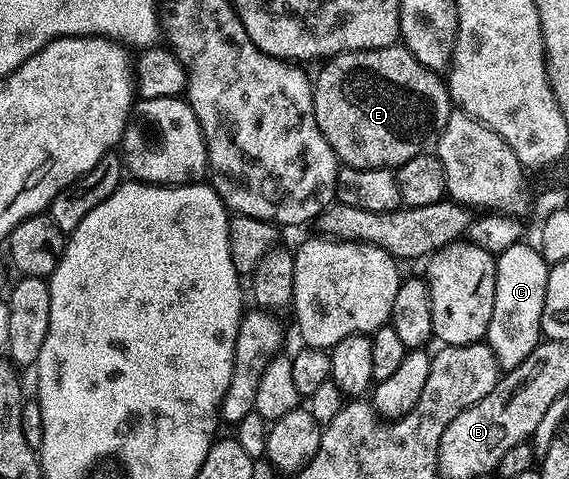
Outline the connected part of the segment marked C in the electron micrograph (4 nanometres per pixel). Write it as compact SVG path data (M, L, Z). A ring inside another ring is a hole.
M520 243L495 257L493 315L485 343L493 351L500 370L515 369L538 347L543 328L541 311L545 307L548 263L534 244Z

